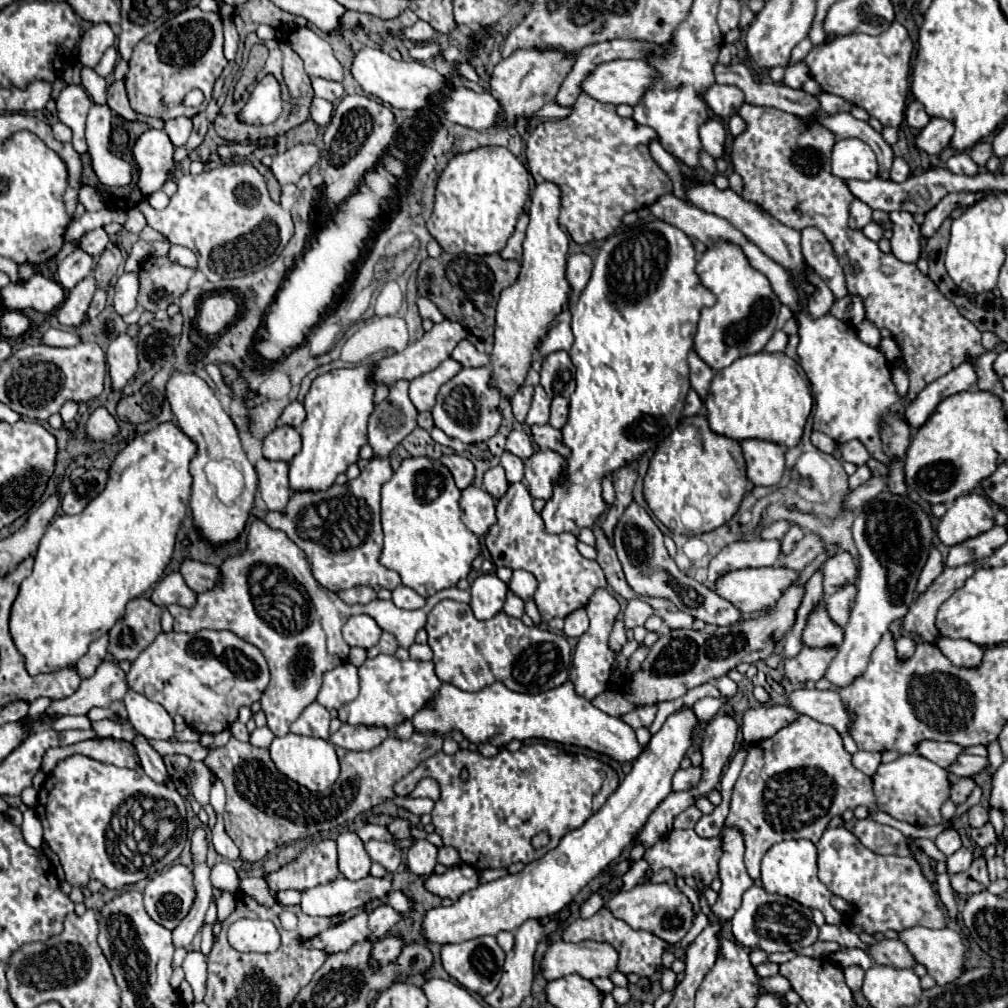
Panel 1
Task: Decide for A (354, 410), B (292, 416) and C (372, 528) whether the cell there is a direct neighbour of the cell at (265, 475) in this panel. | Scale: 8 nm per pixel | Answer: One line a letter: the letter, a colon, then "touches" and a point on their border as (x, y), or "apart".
A: touches (288, 478)
B: apart
C: touches (285, 505)

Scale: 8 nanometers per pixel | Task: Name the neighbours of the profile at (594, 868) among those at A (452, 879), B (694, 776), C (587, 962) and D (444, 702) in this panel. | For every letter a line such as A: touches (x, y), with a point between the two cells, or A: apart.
A: touches (467, 890)
B: touches (672, 778)
C: apart
D: touches (639, 756)

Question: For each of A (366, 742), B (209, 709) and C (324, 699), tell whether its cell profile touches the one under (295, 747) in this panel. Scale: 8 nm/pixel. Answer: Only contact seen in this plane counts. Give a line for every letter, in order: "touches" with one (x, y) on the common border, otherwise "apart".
A: touches (332, 744)
B: apart
C: apart

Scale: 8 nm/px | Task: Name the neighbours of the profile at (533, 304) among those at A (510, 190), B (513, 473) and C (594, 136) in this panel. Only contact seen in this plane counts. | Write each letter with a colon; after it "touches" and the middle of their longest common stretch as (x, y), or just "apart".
A: touches (528, 199)
B: apart
C: touches (560, 205)

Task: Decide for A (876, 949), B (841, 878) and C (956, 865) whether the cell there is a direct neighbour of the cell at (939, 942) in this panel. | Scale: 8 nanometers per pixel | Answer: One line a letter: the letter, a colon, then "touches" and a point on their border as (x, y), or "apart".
A: touches (908, 950)
B: touches (921, 925)
C: apart

